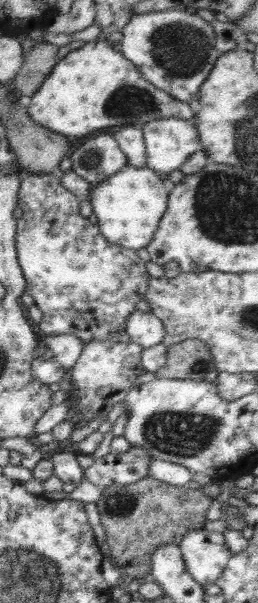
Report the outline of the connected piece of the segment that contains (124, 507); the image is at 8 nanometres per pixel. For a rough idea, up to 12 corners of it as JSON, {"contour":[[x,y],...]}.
{"contour":[[200,473],[188,486],[148,476],[101,489],[110,557],[149,578],[158,546],[204,529],[220,494]]}

